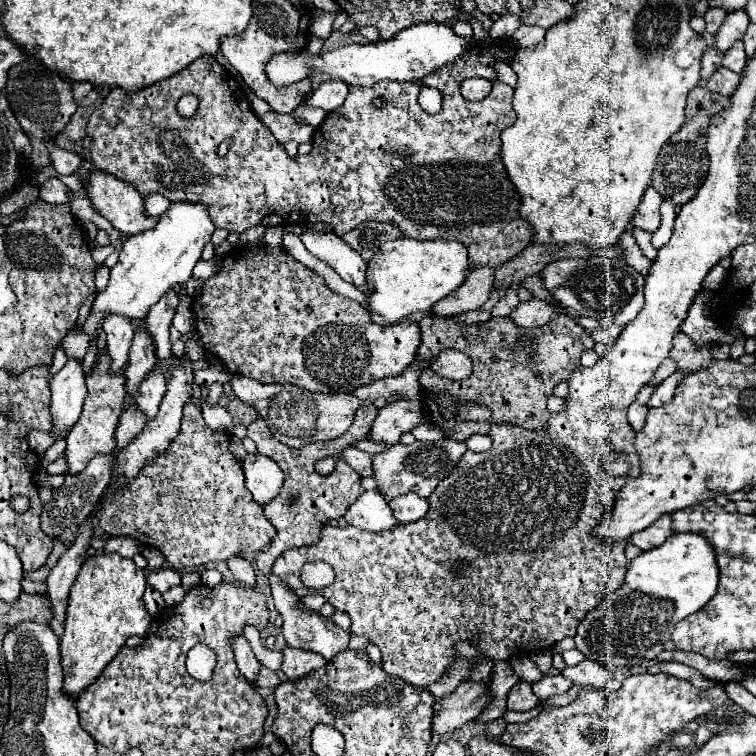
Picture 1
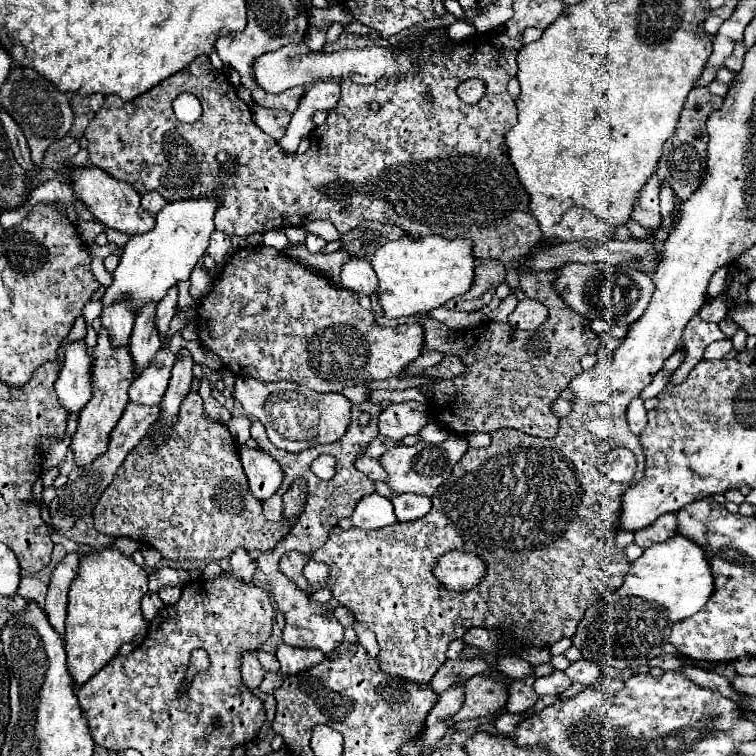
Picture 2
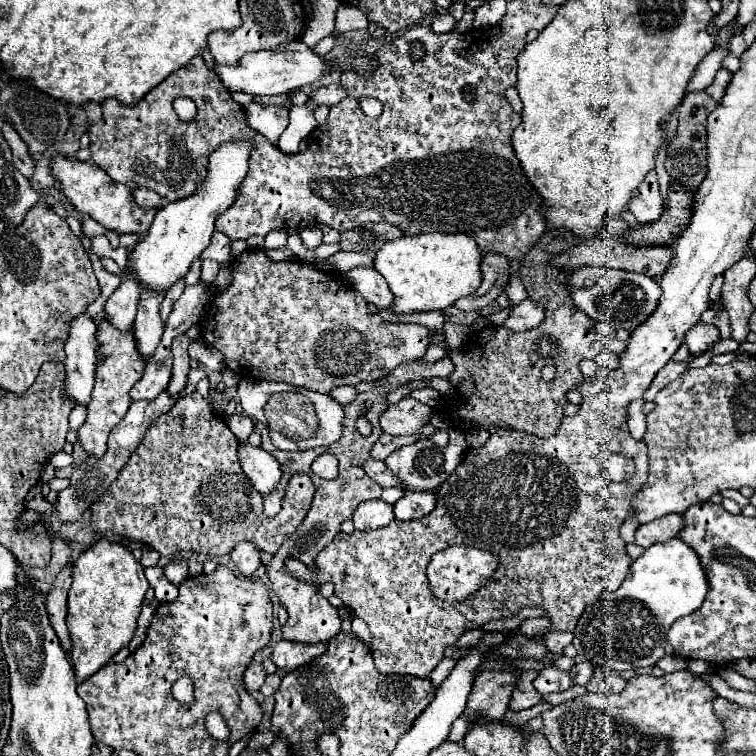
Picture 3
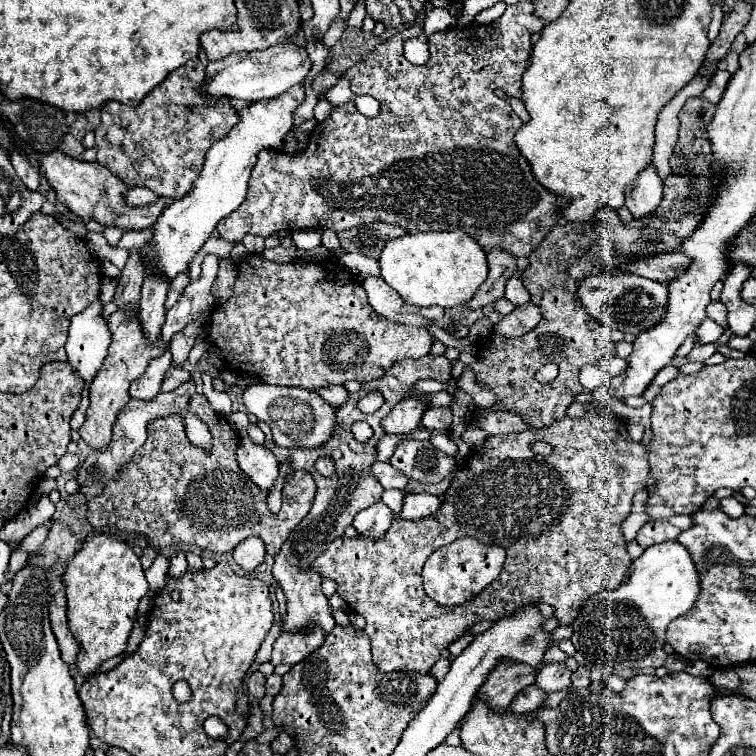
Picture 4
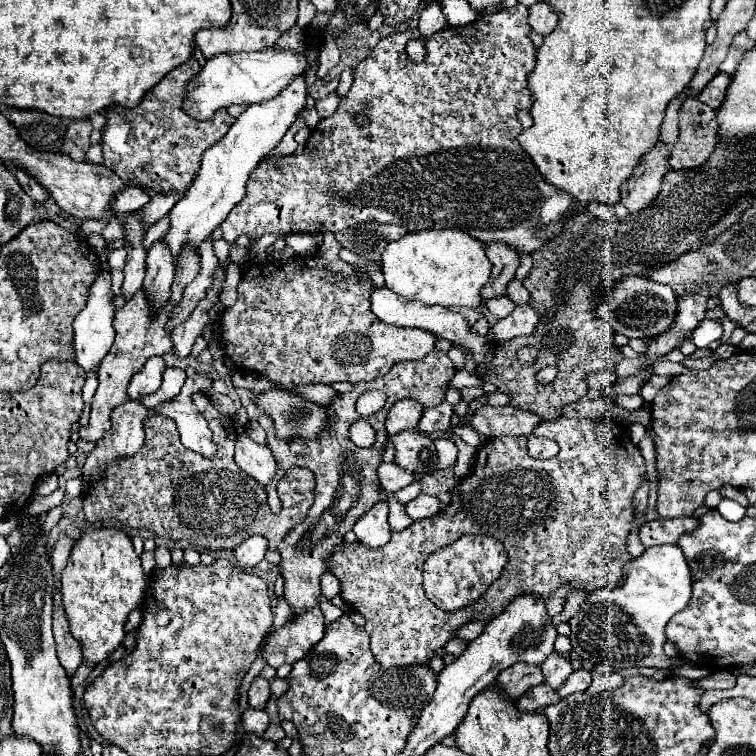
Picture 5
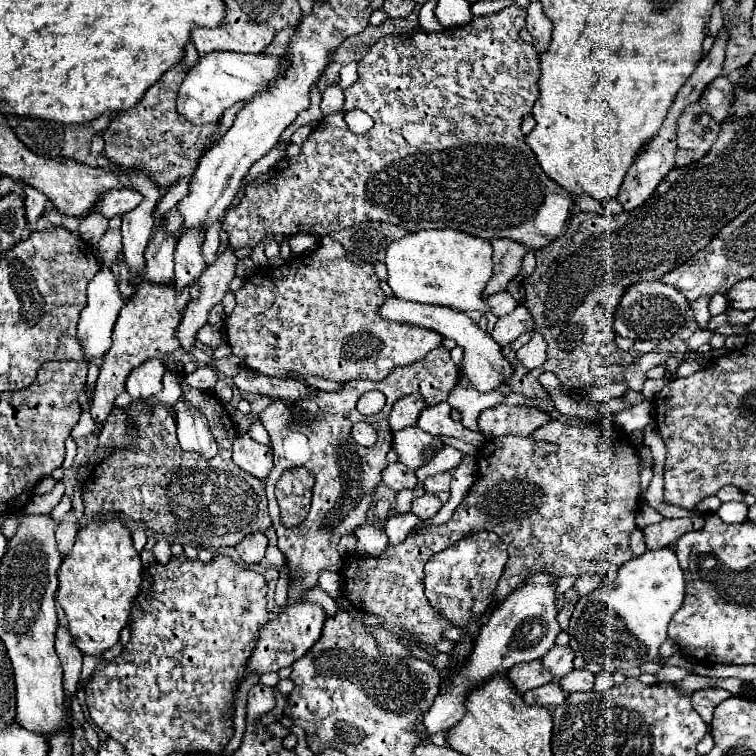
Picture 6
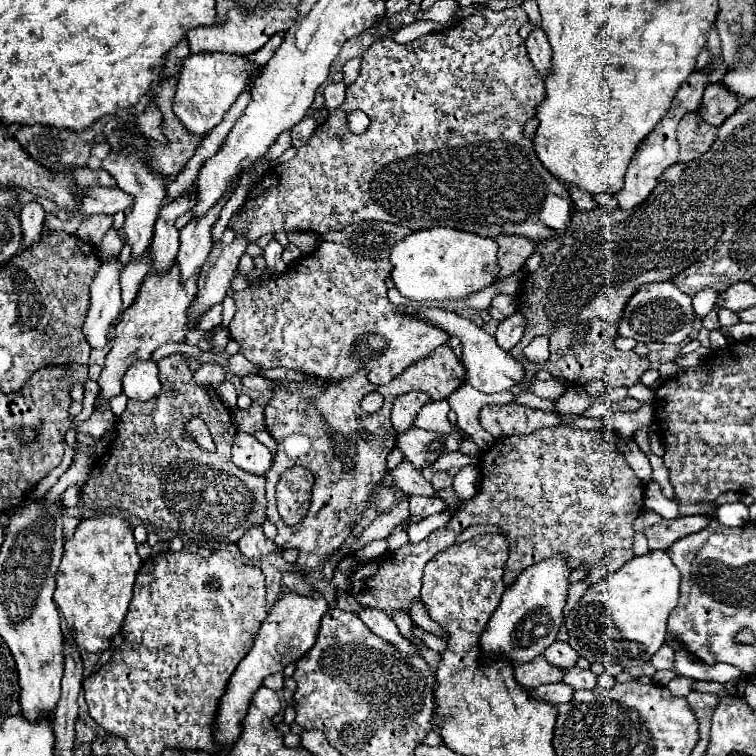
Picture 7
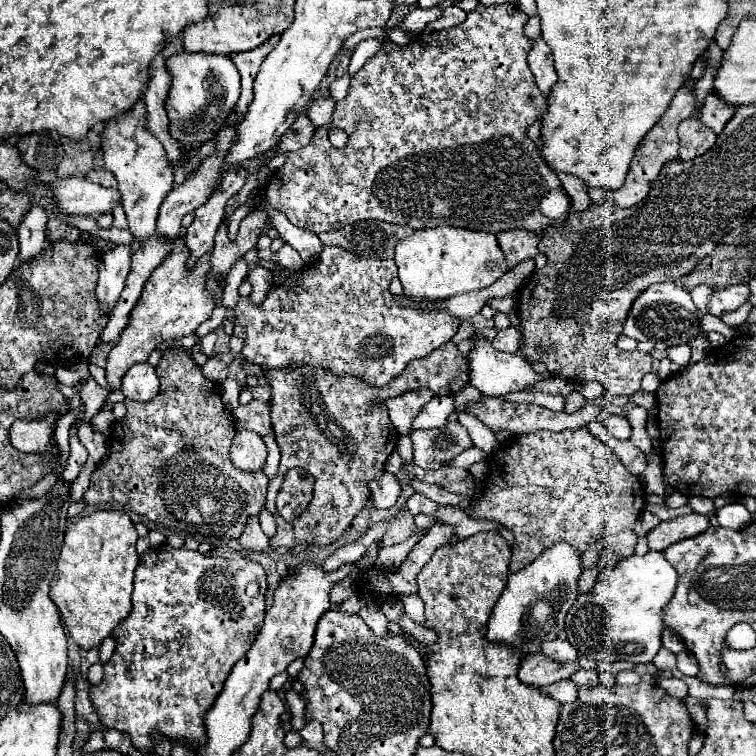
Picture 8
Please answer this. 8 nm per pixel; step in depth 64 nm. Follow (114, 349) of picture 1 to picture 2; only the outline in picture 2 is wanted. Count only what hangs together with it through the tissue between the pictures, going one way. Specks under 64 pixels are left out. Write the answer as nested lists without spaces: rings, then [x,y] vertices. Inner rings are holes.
[[[118,300],[110,306],[106,306],[102,310],[102,326],[108,328],[112,340],[116,346],[120,344],[128,344],[128,336],[132,334],[132,326],[134,326],[134,318],[136,318],[136,312],[126,304],[126,300]]]

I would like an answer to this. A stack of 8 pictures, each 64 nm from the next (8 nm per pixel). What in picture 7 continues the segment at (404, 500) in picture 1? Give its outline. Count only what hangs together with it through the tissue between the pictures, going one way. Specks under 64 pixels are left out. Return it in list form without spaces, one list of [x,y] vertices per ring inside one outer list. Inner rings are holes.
[[[410,496],[410,514],[418,514],[422,518],[432,516],[436,512],[446,512],[448,506],[440,498],[426,498],[426,496]]]

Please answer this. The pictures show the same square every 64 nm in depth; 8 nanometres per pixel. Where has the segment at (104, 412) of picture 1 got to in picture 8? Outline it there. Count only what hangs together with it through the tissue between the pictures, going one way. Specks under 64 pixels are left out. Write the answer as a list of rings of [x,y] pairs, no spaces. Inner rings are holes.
[[[178,244],[176,250],[146,280],[144,292],[130,314],[128,326],[120,334],[118,344],[108,354],[106,380],[112,390],[120,388],[120,380],[130,366],[148,360],[156,344],[166,342],[170,338],[182,338],[182,336],[194,334],[196,328],[202,322],[206,322],[212,316],[212,310],[218,306],[218,298],[208,294],[206,290],[208,274],[212,272],[212,266],[210,266],[212,250],[200,256],[196,266],[192,268],[188,268],[188,258],[190,258],[188,248],[184,244]]]

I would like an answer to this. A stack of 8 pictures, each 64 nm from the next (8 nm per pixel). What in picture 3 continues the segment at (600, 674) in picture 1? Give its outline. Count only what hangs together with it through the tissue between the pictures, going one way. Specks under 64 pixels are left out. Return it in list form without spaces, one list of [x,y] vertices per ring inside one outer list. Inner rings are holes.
[[[580,662],[580,664],[576,664],[576,666],[570,670],[570,674],[572,674],[574,684],[586,686],[588,680],[592,678],[592,674],[594,674],[594,666],[592,666],[590,662]]]

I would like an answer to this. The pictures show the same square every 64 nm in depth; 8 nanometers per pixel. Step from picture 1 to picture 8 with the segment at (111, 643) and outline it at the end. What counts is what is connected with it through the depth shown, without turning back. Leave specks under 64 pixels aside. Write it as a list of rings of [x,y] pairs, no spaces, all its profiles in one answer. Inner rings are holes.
[[[100,510],[80,516],[66,528],[58,556],[58,568],[50,584],[50,598],[58,606],[72,640],[90,650],[98,648],[106,636],[132,610],[132,580],[138,564],[138,532],[122,510]]]

